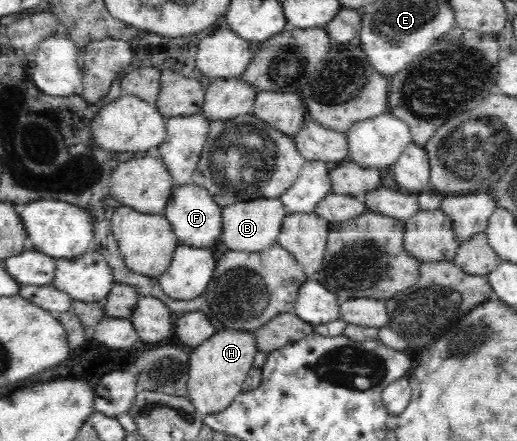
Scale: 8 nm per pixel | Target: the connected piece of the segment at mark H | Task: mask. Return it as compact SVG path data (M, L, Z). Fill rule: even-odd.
M218 327L209 340L205 340L190 354L188 398L199 417L216 415L229 407L229 403L244 390L244 383L253 370L258 352L253 331L225 330Z

